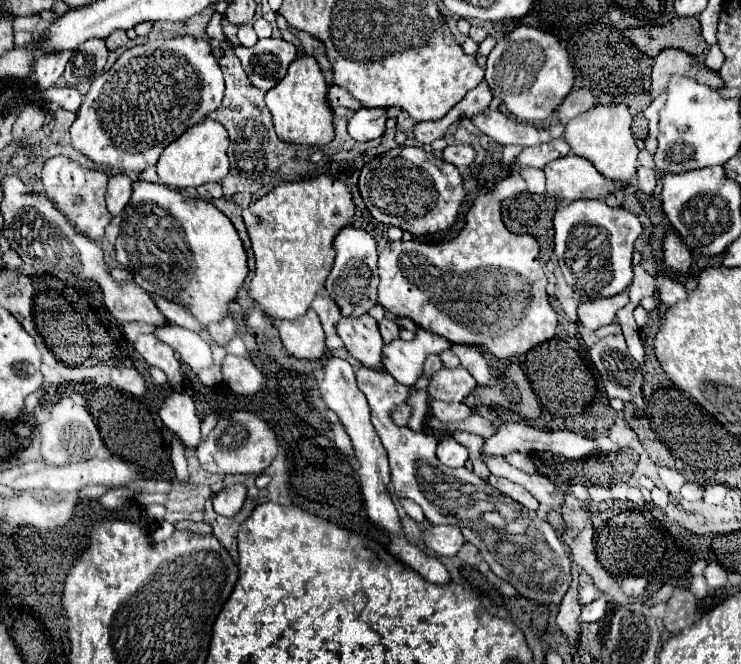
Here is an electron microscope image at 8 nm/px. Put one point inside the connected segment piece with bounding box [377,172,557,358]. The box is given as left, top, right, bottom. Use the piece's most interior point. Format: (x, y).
(496, 271)

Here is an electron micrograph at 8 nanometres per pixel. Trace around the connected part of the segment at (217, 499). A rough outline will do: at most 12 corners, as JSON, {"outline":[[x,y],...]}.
{"outline":[[243,484],[223,488],[213,496],[213,510],[235,516],[247,496]]}

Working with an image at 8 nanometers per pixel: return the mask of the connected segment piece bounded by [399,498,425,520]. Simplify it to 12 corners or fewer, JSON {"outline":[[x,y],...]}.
{"outline":[[407,498],[399,500],[407,516],[415,520],[425,520],[421,506]]}

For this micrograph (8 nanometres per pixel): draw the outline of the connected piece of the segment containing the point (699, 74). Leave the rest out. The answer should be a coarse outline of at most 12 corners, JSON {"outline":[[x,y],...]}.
{"outline":[[663,50],[655,58],[651,96],[659,96],[669,78],[683,74],[723,88],[717,72],[697,56]]}

